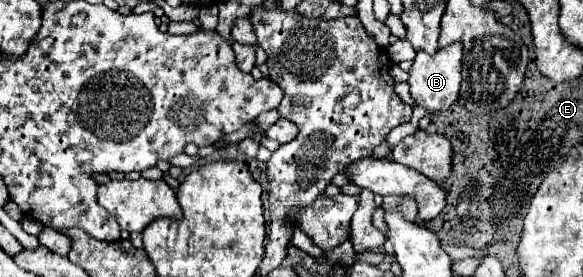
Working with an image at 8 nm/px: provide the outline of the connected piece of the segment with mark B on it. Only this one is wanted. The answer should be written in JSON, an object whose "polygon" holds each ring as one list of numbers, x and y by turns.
{"polygon":[[450,44,448,48,438,50,436,56,428,56,426,52,416,52,414,66,410,68,410,78,408,78,410,96,414,98,416,106,426,108,428,114,442,114,450,110,450,106,458,100,458,88,462,82,460,60,462,60,460,44]]}

